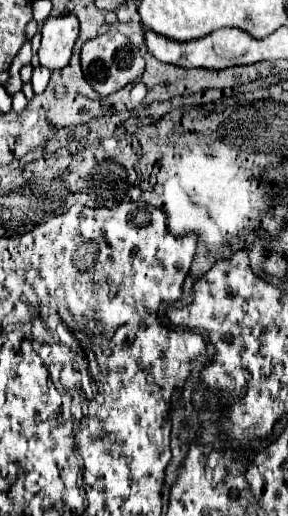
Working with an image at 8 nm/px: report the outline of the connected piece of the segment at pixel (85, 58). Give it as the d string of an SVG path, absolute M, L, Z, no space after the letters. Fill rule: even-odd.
M105 32L105 34L97 34L95 38L83 44L81 68L83 68L85 80L89 82L89 86L101 96L107 96L107 94L113 94L125 88L129 82L139 80L145 70L145 60L141 56L141 50L133 46L121 32Z

